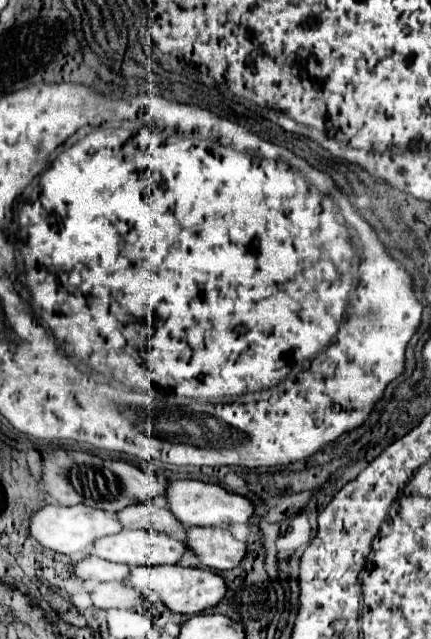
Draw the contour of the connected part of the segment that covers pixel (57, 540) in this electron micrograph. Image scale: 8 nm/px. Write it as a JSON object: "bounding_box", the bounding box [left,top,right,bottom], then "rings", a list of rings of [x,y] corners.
{"bounding_box":[30,504,122,556],"rings":[[[50,504],[48,508],[38,510],[32,520],[30,520],[30,534],[40,540],[42,546],[66,554],[66,556],[84,556],[90,552],[90,546],[102,536],[112,536],[122,530],[120,520],[116,514],[90,508],[90,506],[60,506],[60,504]]]}

